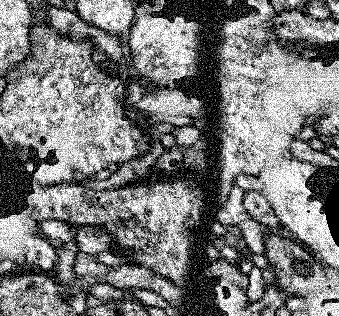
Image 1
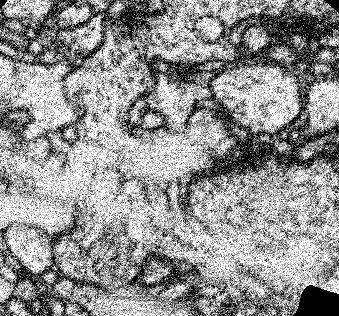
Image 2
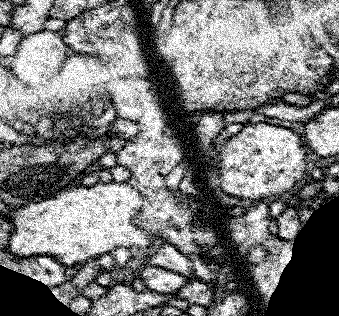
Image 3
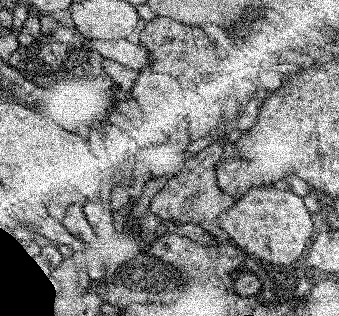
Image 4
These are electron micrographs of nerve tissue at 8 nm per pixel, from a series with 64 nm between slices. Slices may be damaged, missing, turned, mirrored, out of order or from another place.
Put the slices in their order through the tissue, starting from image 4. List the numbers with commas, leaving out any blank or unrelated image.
4, 3, 2, 1

